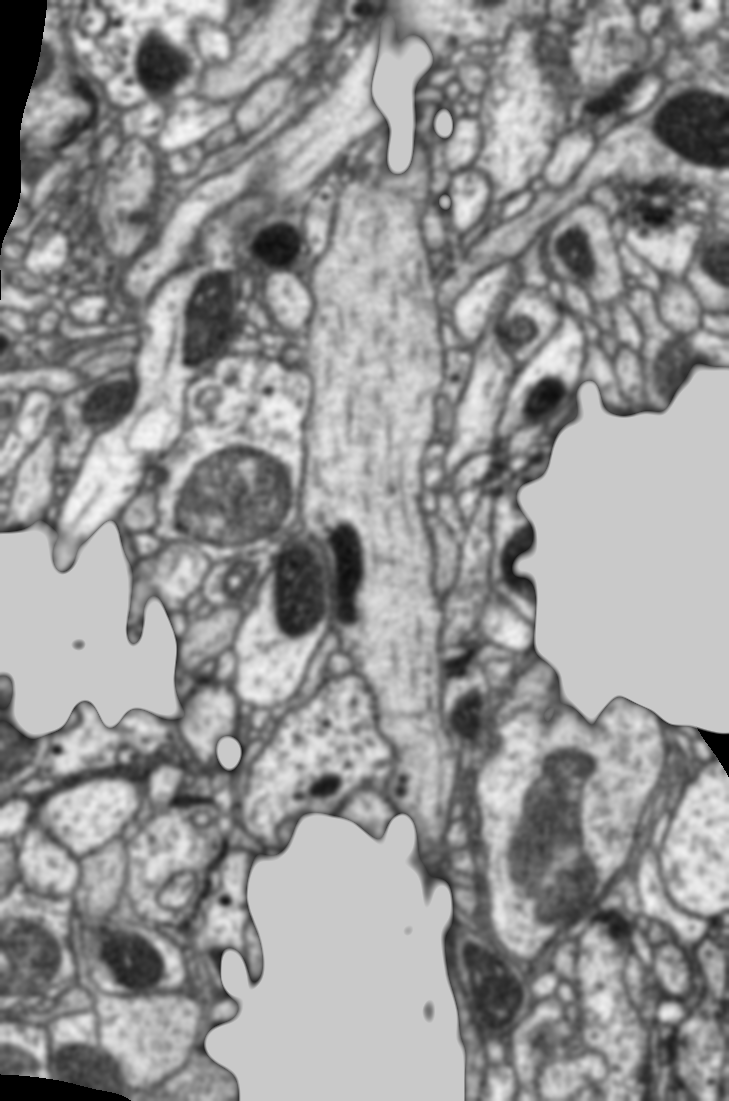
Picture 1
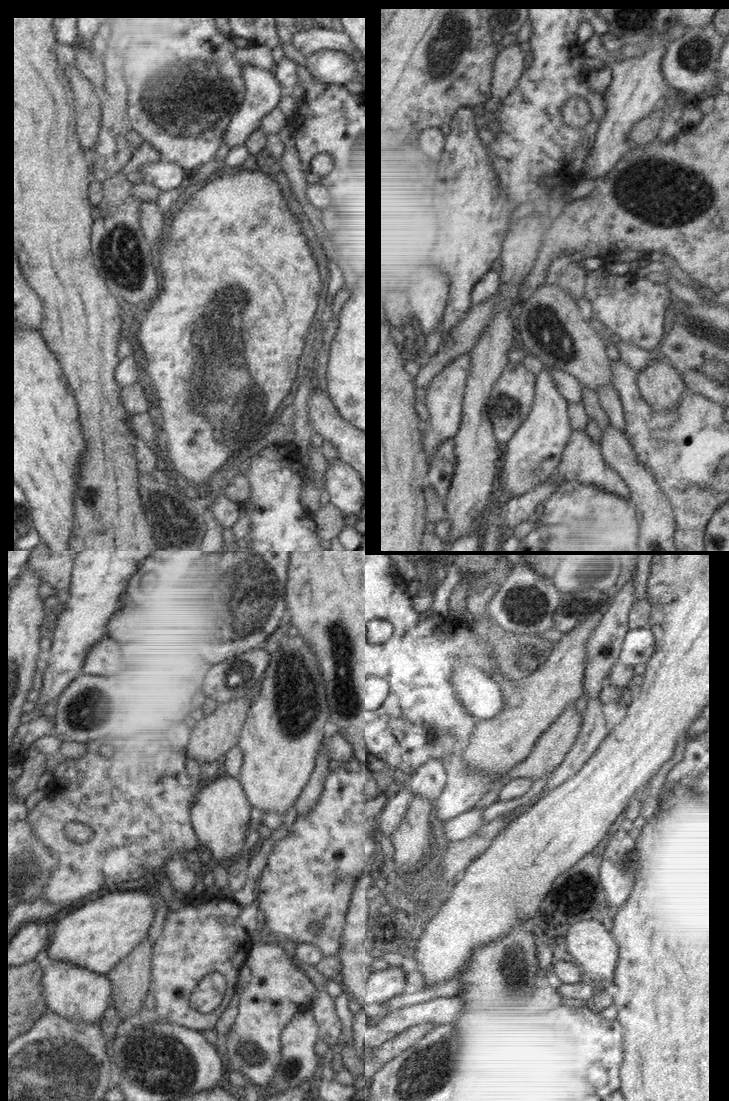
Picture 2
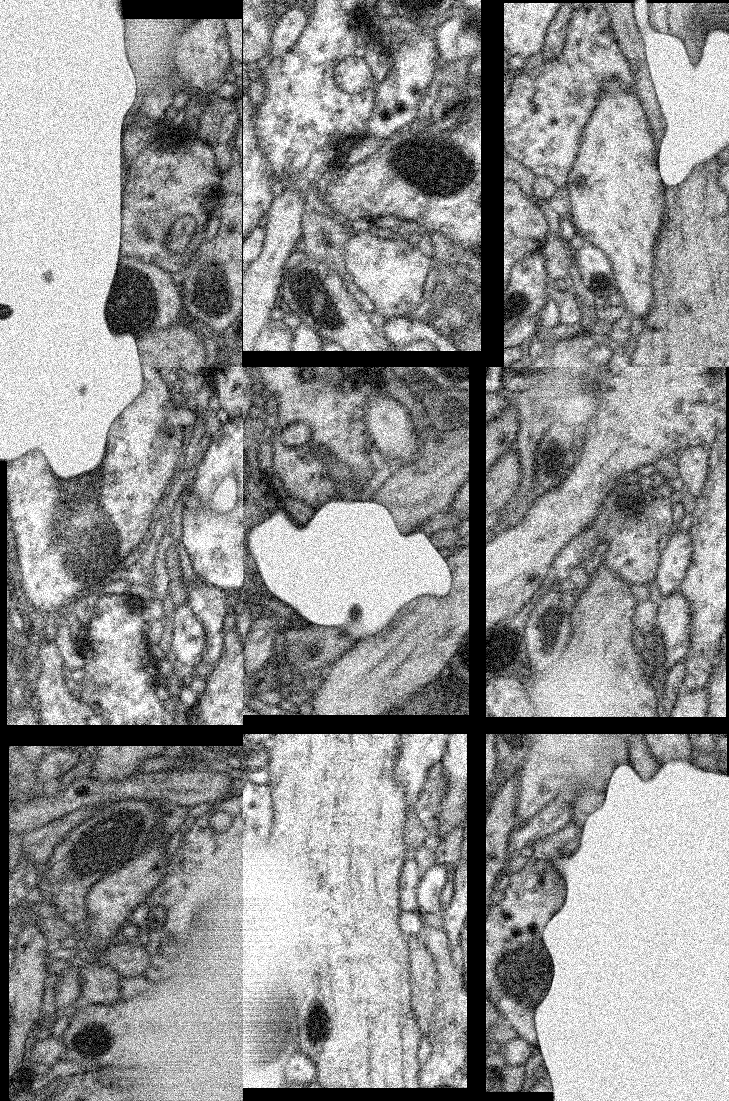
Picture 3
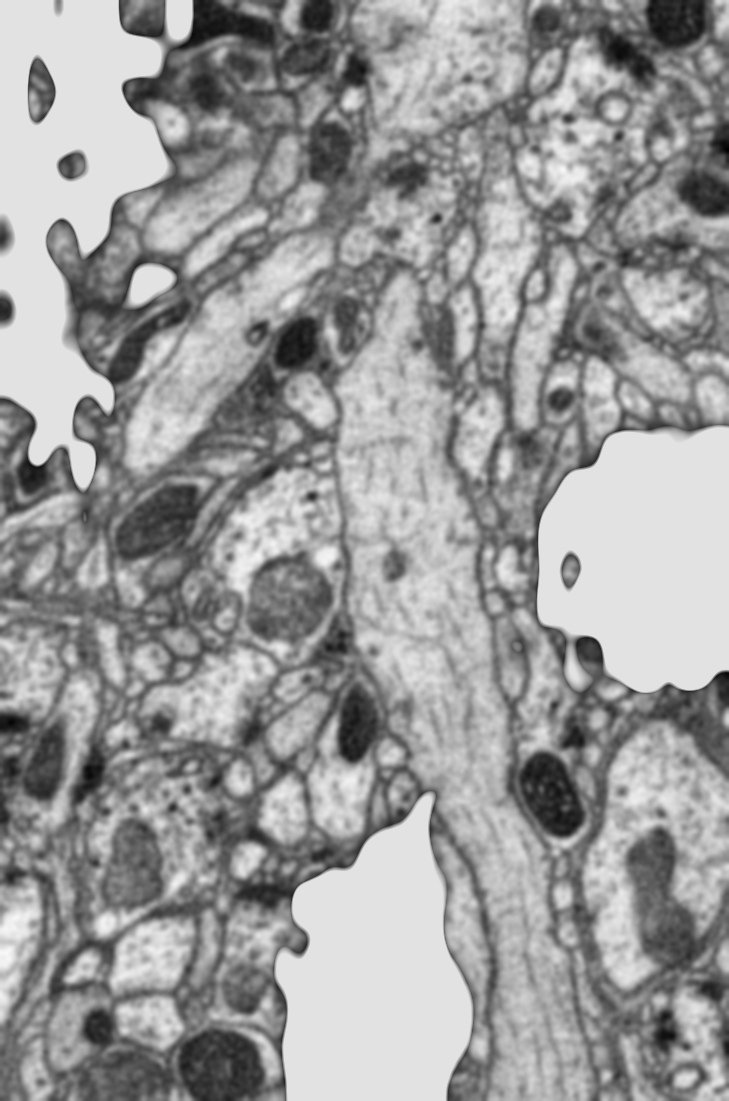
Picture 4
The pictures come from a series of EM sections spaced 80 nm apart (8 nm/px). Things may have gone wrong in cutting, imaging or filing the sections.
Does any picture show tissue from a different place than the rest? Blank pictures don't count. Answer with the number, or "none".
none

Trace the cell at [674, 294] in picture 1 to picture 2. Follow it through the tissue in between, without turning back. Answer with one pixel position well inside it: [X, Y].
[661, 384]

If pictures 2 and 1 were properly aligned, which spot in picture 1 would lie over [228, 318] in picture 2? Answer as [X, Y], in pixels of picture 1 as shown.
[570, 787]

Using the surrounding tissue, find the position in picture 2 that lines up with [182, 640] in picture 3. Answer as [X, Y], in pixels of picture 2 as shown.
[336, 488]

